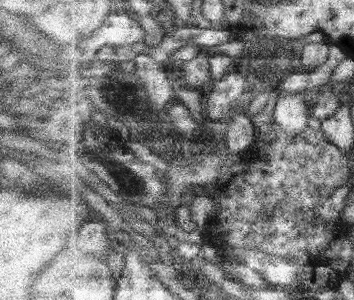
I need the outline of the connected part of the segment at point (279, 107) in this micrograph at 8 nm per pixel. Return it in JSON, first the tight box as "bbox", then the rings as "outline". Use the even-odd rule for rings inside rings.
{"bbox":[272,93,311,134],"outline":[[[304,93],[280,94],[273,111],[272,120],[288,134],[302,134],[308,128],[311,112],[308,111]]]}

